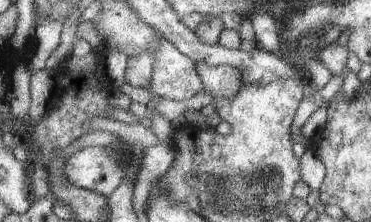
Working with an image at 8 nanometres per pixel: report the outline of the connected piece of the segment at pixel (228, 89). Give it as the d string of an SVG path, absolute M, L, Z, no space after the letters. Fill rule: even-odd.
M199 63L198 74L203 80L205 91L213 94L215 100L235 98L239 94L239 90L246 85L243 81L245 72L234 65L220 64L213 66L208 63Z

